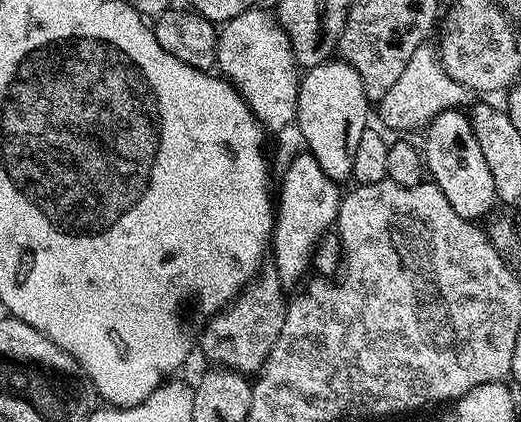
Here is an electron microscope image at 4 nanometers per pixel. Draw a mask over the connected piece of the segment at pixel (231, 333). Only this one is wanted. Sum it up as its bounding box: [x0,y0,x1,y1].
[197,268,288,376]

